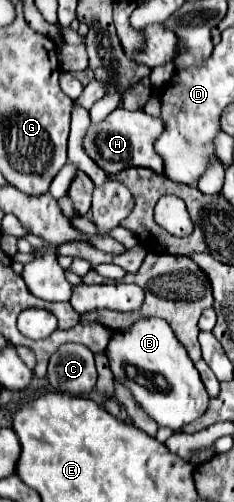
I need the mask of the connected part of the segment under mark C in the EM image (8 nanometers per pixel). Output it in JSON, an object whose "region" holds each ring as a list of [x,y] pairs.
{"region":[[[62,344],[48,362],[48,382],[58,392],[86,396],[94,390],[98,380],[94,354],[84,344]]]}

